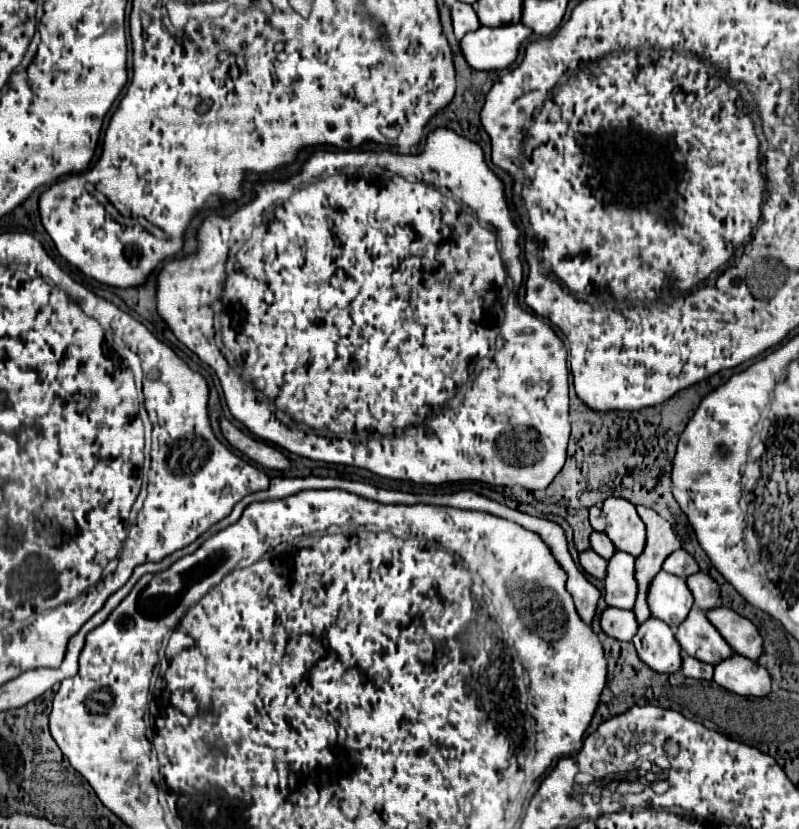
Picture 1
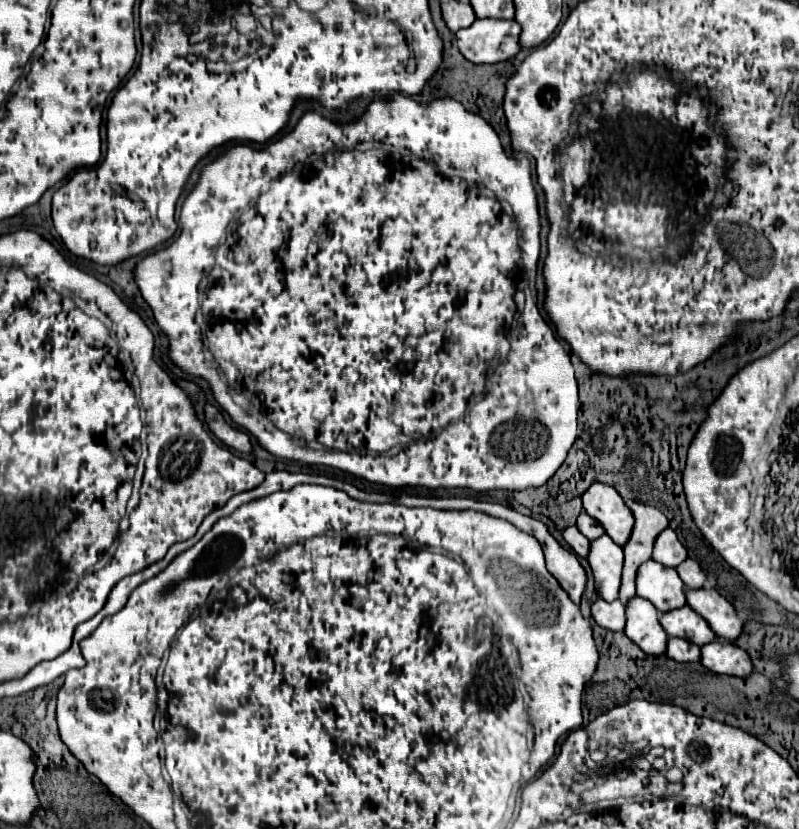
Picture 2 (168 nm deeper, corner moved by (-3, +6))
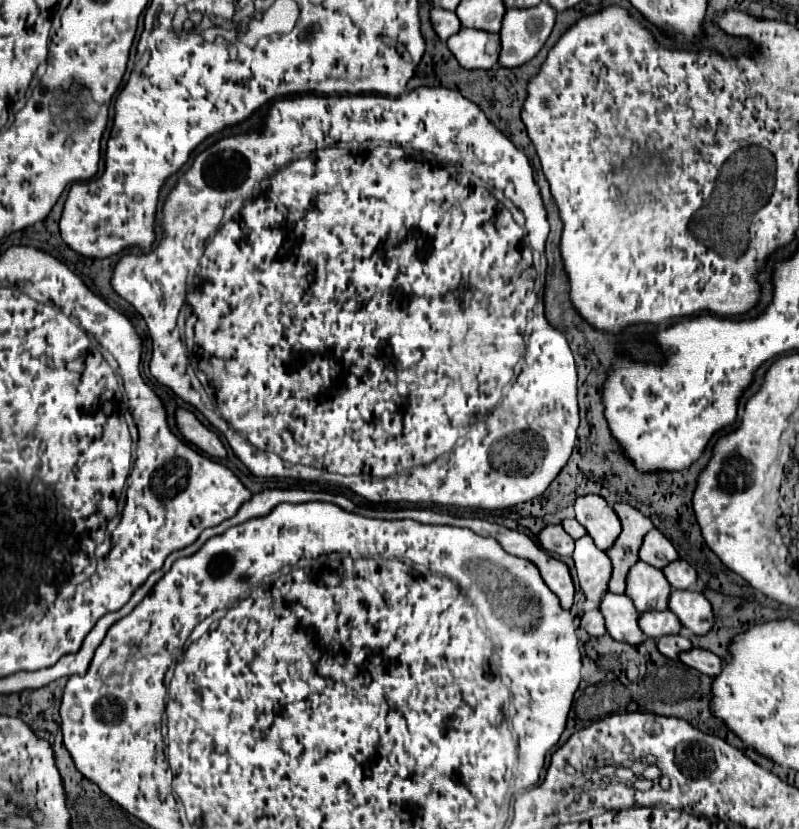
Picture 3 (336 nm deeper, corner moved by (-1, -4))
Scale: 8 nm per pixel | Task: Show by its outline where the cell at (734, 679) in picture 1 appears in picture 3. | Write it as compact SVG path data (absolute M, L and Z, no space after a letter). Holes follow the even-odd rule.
M692 648L686 654L682 654L680 660L686 666L690 666L690 668L694 668L694 670L710 676L710 678L716 678L724 668L724 660L720 656L716 656L708 650L698 650L698 648Z

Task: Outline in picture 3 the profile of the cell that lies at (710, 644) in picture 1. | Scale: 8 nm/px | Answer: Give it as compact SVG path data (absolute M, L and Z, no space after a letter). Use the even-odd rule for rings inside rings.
M670 610L666 612L644 612L640 614L642 632L650 638L662 638L662 636L676 636L682 634L682 624L678 616L674 616Z

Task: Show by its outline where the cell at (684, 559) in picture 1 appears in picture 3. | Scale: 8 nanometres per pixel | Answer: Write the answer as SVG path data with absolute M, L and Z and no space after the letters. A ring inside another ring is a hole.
M650 530L646 534L646 540L642 542L642 548L640 548L640 560L662 570L666 568L670 562L678 560L678 552L674 550L672 542L660 532L660 530Z

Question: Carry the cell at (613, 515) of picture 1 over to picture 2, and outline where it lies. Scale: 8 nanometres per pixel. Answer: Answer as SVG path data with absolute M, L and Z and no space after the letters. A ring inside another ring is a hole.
M592 484L584 494L582 494L584 510L600 522L604 532L620 546L624 546L630 538L632 526L634 526L634 516L620 498L620 494L608 486L608 484Z

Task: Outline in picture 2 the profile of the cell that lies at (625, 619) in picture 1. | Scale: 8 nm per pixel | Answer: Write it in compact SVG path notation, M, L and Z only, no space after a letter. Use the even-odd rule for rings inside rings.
M598 598L592 604L592 618L598 626L618 632L624 630L624 604L620 600L616 602L606 602L602 598Z

